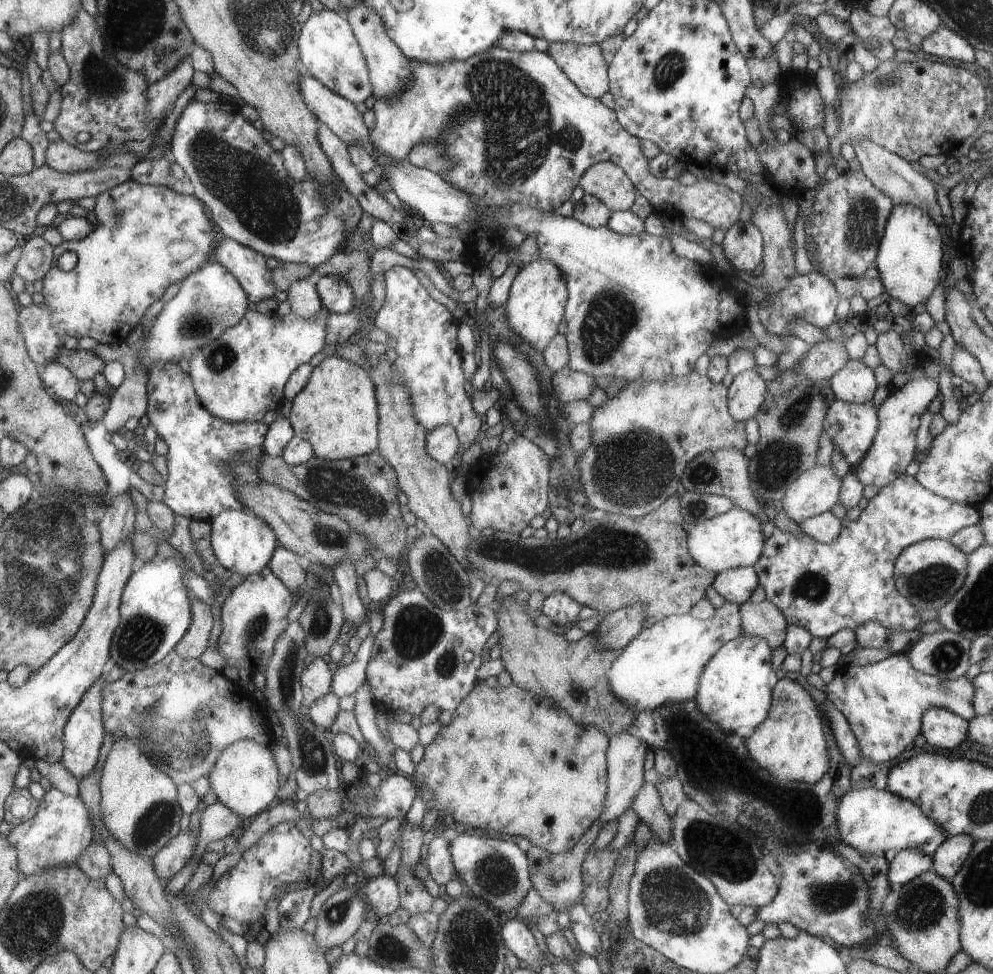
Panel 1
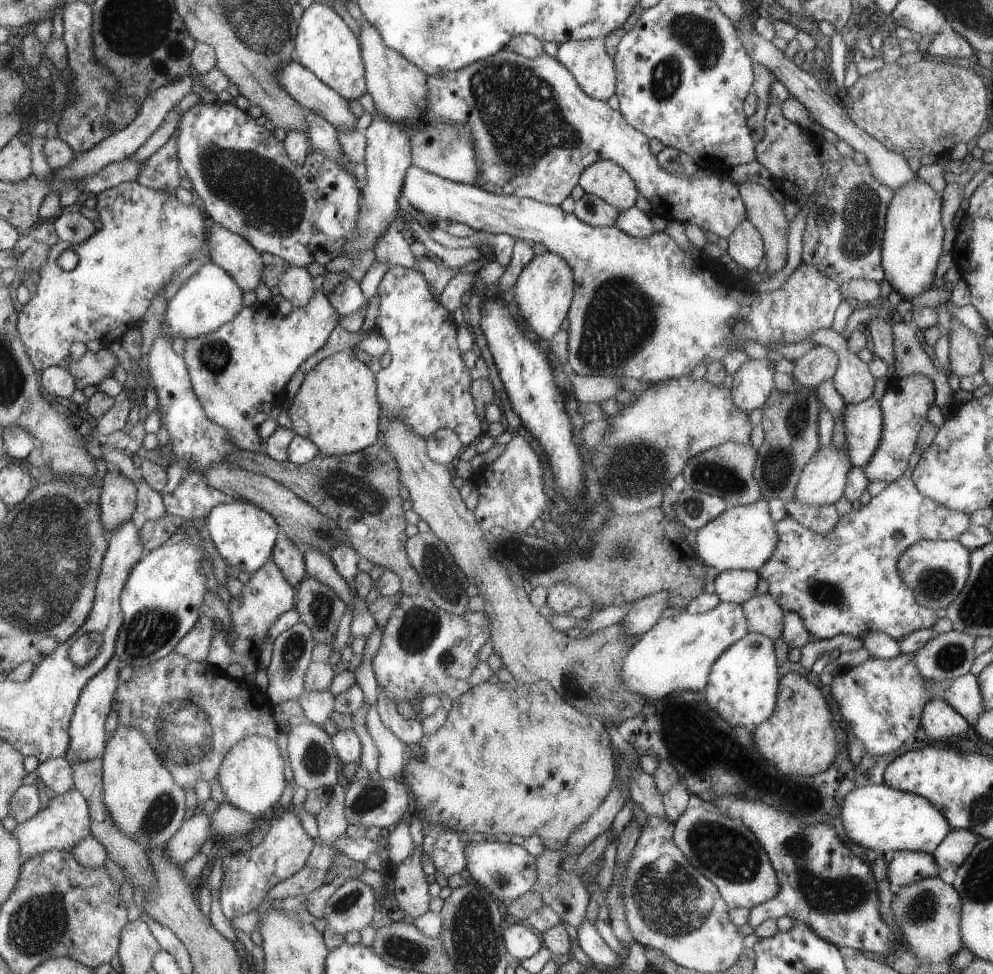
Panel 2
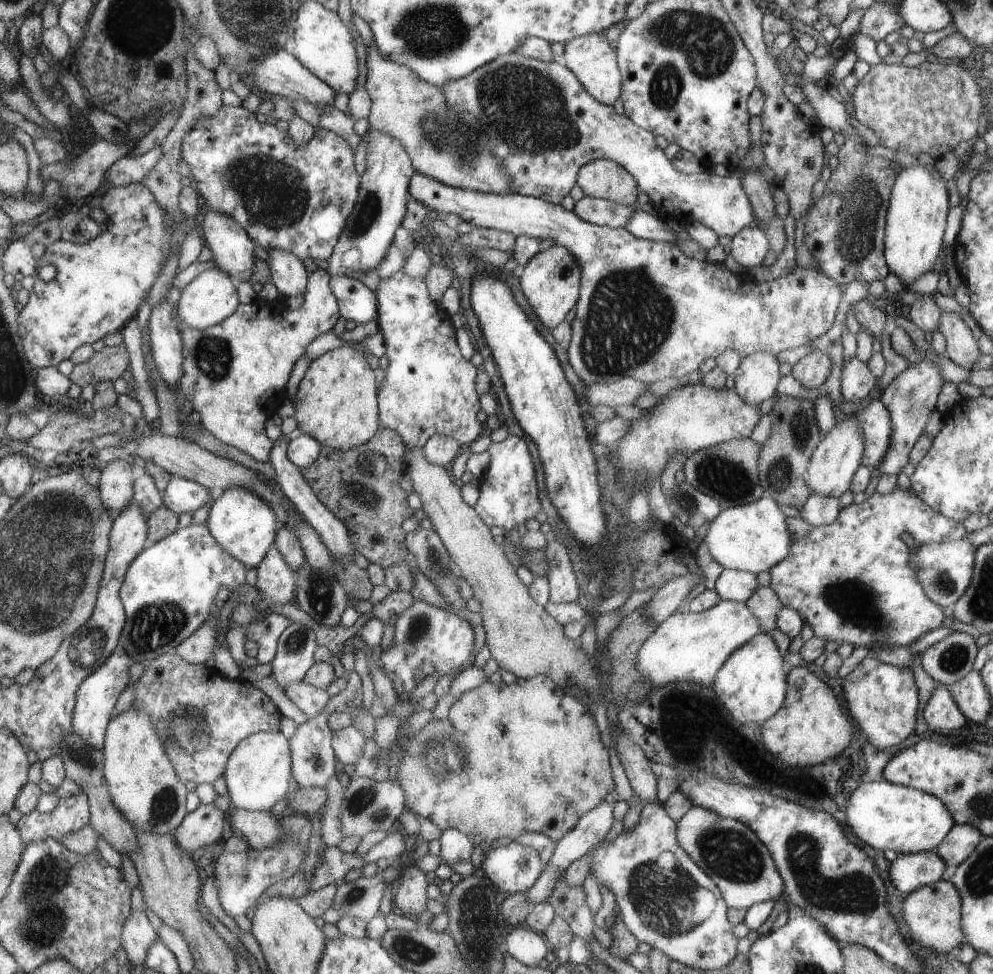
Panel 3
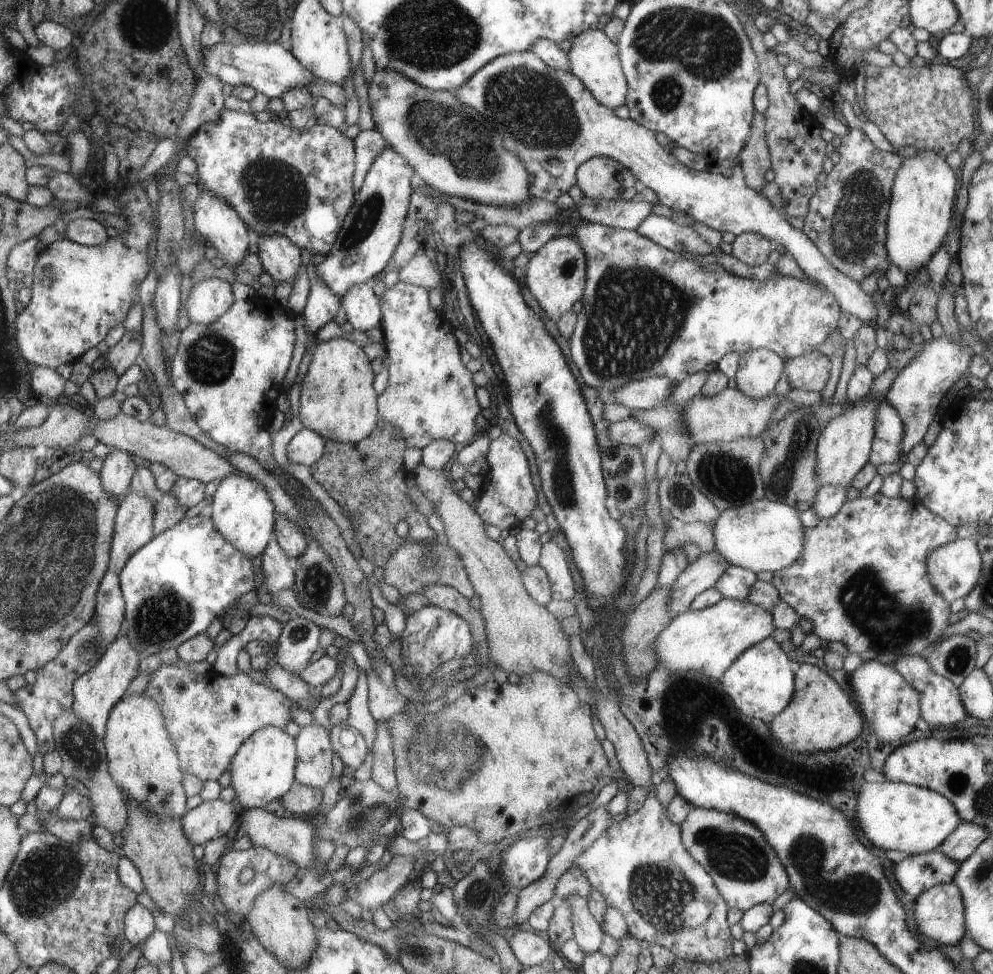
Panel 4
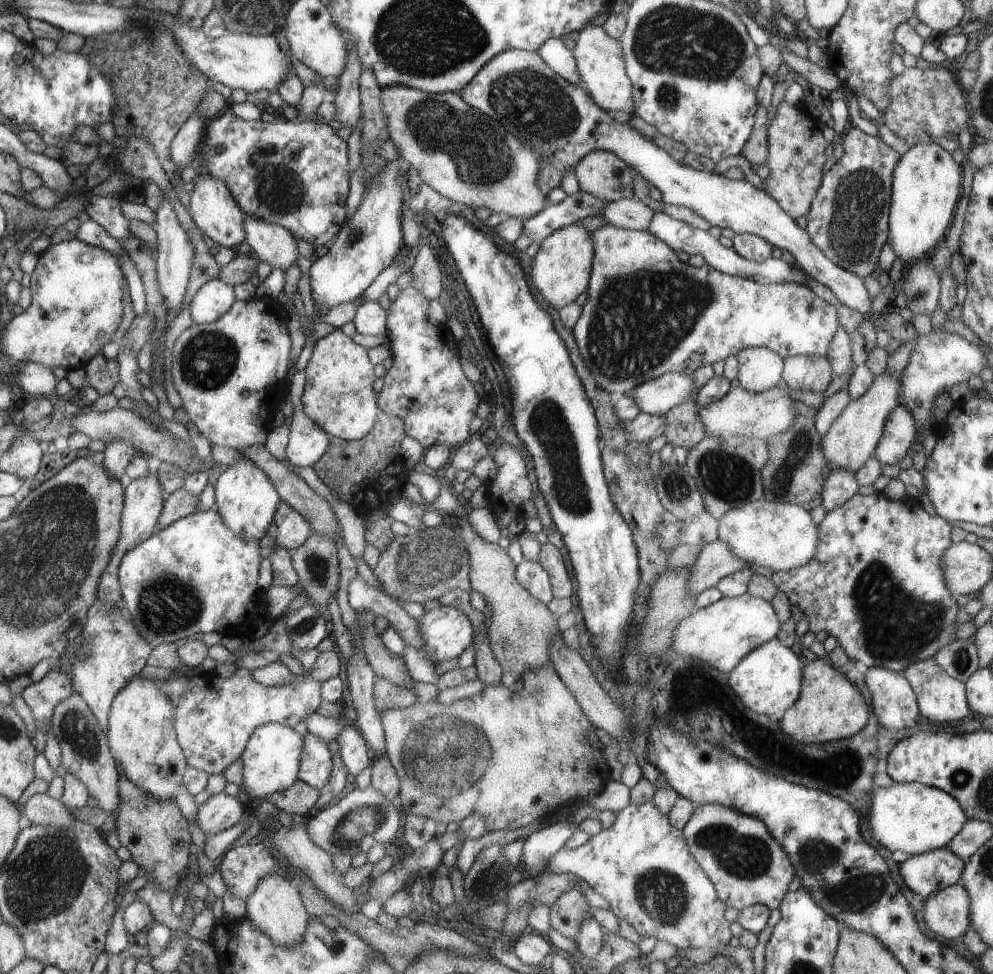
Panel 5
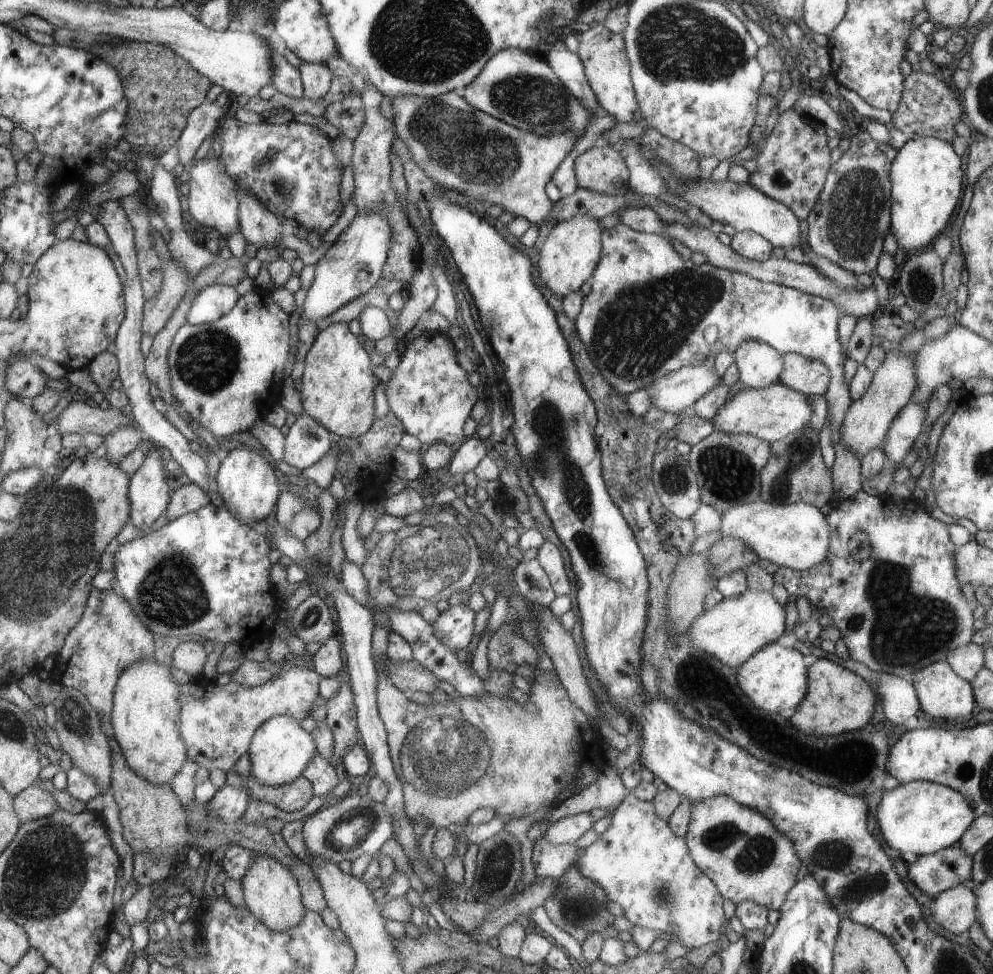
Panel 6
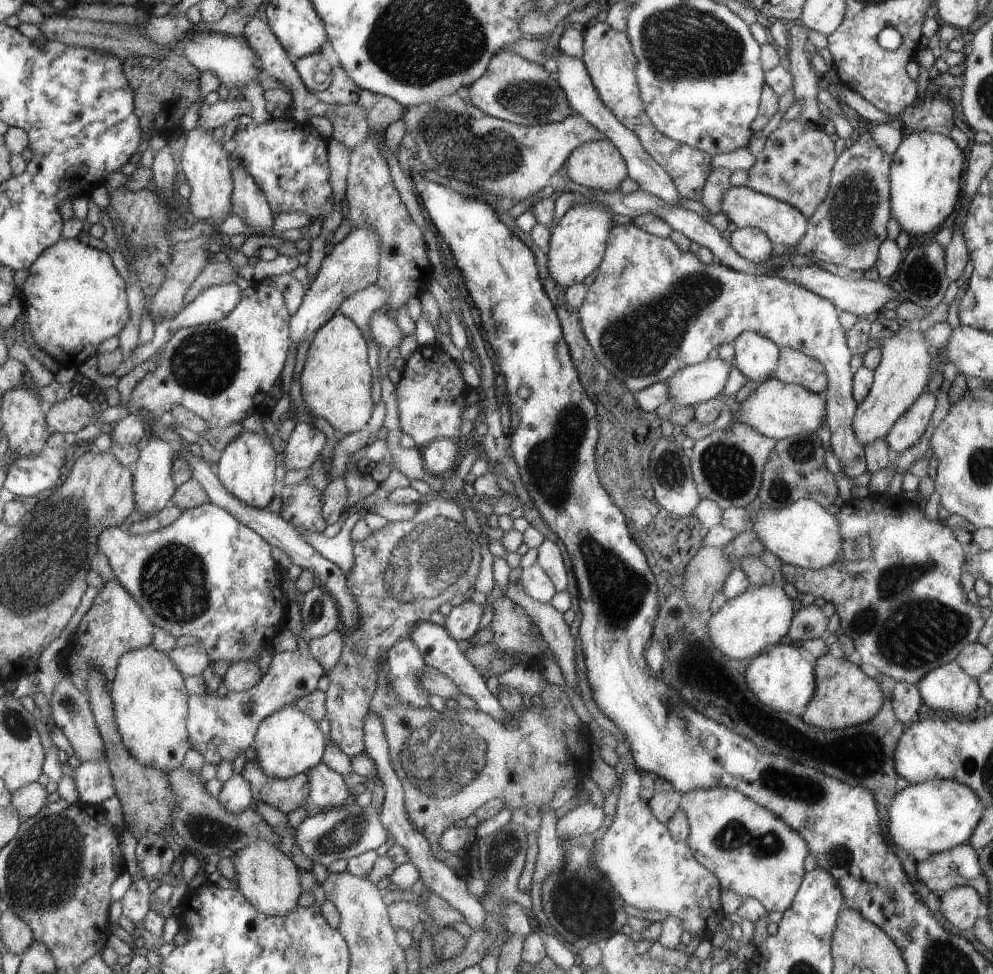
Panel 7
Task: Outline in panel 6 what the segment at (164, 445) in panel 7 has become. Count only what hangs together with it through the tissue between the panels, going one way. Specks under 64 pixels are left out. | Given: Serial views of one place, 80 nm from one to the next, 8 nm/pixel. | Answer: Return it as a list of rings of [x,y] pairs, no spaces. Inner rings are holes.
[[[156,445],[154,447],[152,451],[145,455],[143,465],[131,476],[129,485],[129,501],[132,503],[130,522],[132,522],[132,526],[136,527],[136,530],[140,530],[142,535],[150,532],[152,524],[162,514],[165,514],[172,497],[172,491],[165,473],[164,459],[161,458],[159,451],[161,448]]]

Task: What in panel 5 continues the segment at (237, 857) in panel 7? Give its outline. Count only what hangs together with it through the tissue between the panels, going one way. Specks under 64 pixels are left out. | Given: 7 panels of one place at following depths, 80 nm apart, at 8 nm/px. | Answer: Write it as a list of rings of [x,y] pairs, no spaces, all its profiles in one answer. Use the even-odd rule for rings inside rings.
[[[270,875],[263,878],[255,891],[246,900],[246,918],[262,932],[266,933],[278,947],[293,947],[300,944],[305,937],[306,929],[309,928],[308,913],[305,909],[304,900],[300,900],[298,888],[290,886],[286,882],[286,876]]]

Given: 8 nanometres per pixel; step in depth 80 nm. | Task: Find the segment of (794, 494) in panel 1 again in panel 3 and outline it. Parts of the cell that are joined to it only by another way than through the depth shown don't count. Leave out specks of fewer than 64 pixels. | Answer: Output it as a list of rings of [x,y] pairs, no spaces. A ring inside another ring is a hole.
[[[853,416],[835,426],[818,443],[812,453],[809,467],[806,469],[806,482],[811,490],[811,495],[823,497],[836,497],[837,499],[849,490],[854,473],[861,465],[864,456],[865,443],[861,439],[861,430]]]

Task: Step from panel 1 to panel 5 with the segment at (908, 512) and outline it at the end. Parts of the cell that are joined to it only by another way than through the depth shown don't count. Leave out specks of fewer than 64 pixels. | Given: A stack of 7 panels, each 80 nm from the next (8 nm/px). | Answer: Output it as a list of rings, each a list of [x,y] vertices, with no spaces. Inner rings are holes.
[[[876,491],[865,496],[854,495],[842,506],[827,512],[818,526],[819,543],[817,544],[817,551],[810,559],[810,562],[787,571],[774,571],[771,578],[771,581],[776,586],[776,591],[782,591],[788,597],[792,606],[798,606],[803,614],[808,616],[809,631],[811,633],[817,634],[825,630],[838,640],[849,658],[853,658],[856,662],[863,662],[868,668],[881,666],[898,672],[904,672],[907,666],[913,662],[933,658],[938,649],[956,639],[954,633],[960,626],[957,620],[959,608],[956,606],[956,597],[946,586],[941,569],[942,555],[953,543],[952,539],[950,539],[950,532],[953,529],[952,524],[938,515],[931,516],[918,504],[910,506],[910,500],[890,500],[883,492]]]

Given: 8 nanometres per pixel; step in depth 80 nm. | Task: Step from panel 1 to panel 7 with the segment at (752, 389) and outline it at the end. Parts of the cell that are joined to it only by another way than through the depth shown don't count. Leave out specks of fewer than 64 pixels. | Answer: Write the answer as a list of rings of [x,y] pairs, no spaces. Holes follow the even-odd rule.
[[[744,331],[733,342],[733,364],[748,380],[767,381],[775,376],[779,346],[761,334]]]

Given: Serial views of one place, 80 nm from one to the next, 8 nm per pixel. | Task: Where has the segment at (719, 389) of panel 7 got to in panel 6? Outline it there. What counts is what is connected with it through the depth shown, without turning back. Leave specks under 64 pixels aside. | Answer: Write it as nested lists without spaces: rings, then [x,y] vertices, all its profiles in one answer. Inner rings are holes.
[[[704,365],[682,367],[677,371],[669,372],[662,375],[662,378],[655,380],[649,384],[644,390],[647,391],[651,398],[651,406],[656,407],[658,410],[667,413],[679,413],[681,410],[690,408],[703,394],[717,387],[721,382],[721,378],[716,374],[715,369],[707,370]]]

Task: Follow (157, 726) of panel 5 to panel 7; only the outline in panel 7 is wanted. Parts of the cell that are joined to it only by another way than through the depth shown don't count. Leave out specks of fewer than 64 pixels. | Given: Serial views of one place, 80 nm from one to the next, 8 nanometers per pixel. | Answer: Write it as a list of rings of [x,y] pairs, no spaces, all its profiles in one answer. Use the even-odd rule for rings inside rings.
[[[150,646],[121,656],[110,688],[118,730],[126,748],[138,762],[164,771],[167,776],[182,766],[184,756],[190,750],[185,677],[167,654]]]

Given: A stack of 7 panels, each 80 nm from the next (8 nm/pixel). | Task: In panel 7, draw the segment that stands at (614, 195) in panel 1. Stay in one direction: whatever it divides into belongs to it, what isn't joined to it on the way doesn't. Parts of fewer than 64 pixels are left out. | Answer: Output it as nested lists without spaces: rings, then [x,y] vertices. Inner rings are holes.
[[[609,139],[581,144],[565,162],[569,179],[592,191],[613,193],[628,176],[628,164]]]

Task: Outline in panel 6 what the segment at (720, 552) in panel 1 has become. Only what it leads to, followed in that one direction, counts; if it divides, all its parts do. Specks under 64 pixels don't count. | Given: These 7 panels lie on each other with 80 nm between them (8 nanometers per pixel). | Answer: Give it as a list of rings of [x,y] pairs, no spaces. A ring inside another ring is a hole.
[[[762,498],[731,508],[721,514],[723,536],[739,538],[754,550],[756,557],[776,566],[806,570],[826,560],[830,529],[819,508],[799,503],[769,503]]]

